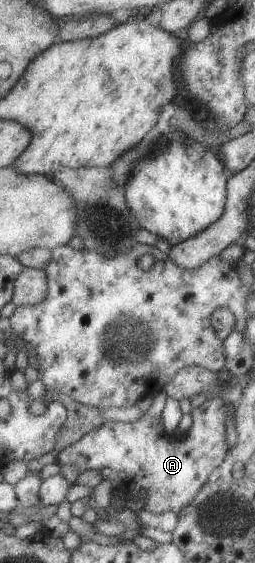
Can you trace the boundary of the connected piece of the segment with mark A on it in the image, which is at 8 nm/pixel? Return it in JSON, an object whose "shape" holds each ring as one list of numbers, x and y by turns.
{"shape":[[164,390,154,395,150,408,135,422,106,421,80,441,61,449,57,454,57,463,61,466,76,466,81,472,89,469,99,471,102,481,108,480,127,496,130,493,142,493,145,497,144,509,150,513,173,511,179,519,195,501,211,471,227,455,227,405,221,397,204,400,190,413,191,428,180,437,175,437,166,432,160,418,166,407,166,397,169,395]]}

